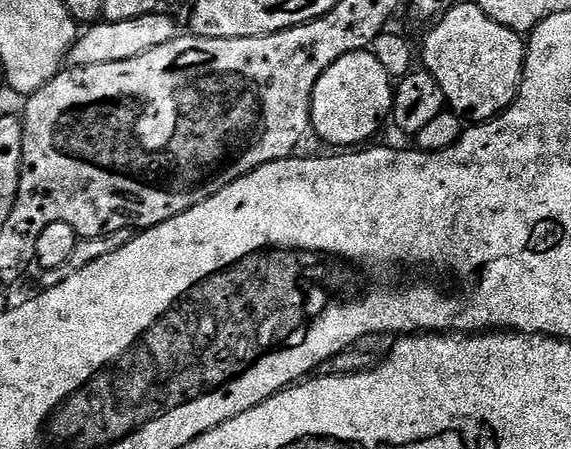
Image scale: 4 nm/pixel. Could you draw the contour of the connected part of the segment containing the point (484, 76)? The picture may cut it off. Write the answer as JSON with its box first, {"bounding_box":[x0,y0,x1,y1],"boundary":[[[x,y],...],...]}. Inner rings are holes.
{"bounding_box":[423,2,525,122],"boundary":[[[462,2],[435,21],[424,40],[423,71],[430,73],[442,86],[447,107],[468,122],[483,122],[506,111],[516,100],[524,73],[525,41],[521,33],[494,22],[474,2]]]}

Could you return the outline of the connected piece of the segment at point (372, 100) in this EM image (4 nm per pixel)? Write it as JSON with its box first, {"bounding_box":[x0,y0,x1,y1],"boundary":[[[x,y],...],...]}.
{"bounding_box":[311,50,393,150],"boundary":[[[370,50],[346,54],[331,64],[314,86],[311,131],[328,144],[341,144],[344,150],[363,145],[368,142],[363,140],[370,139],[389,119],[393,91],[393,77],[382,70]]]}

